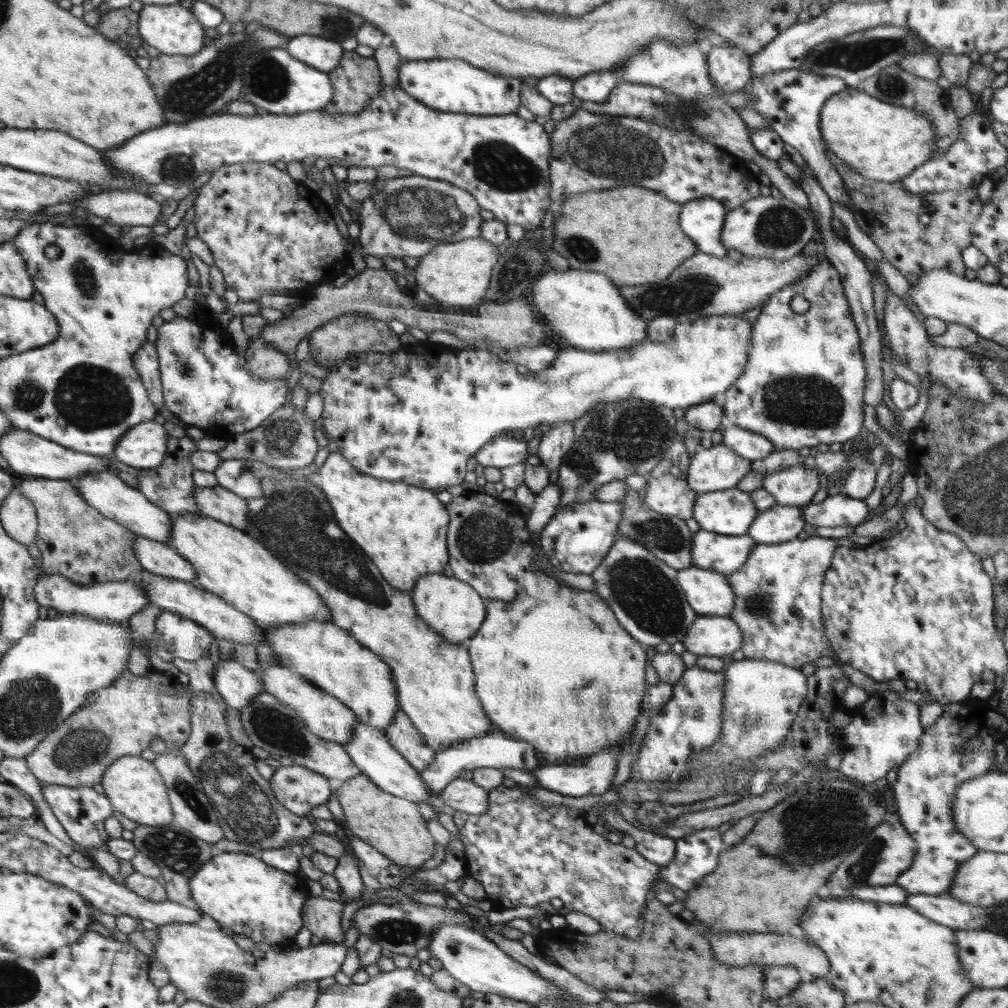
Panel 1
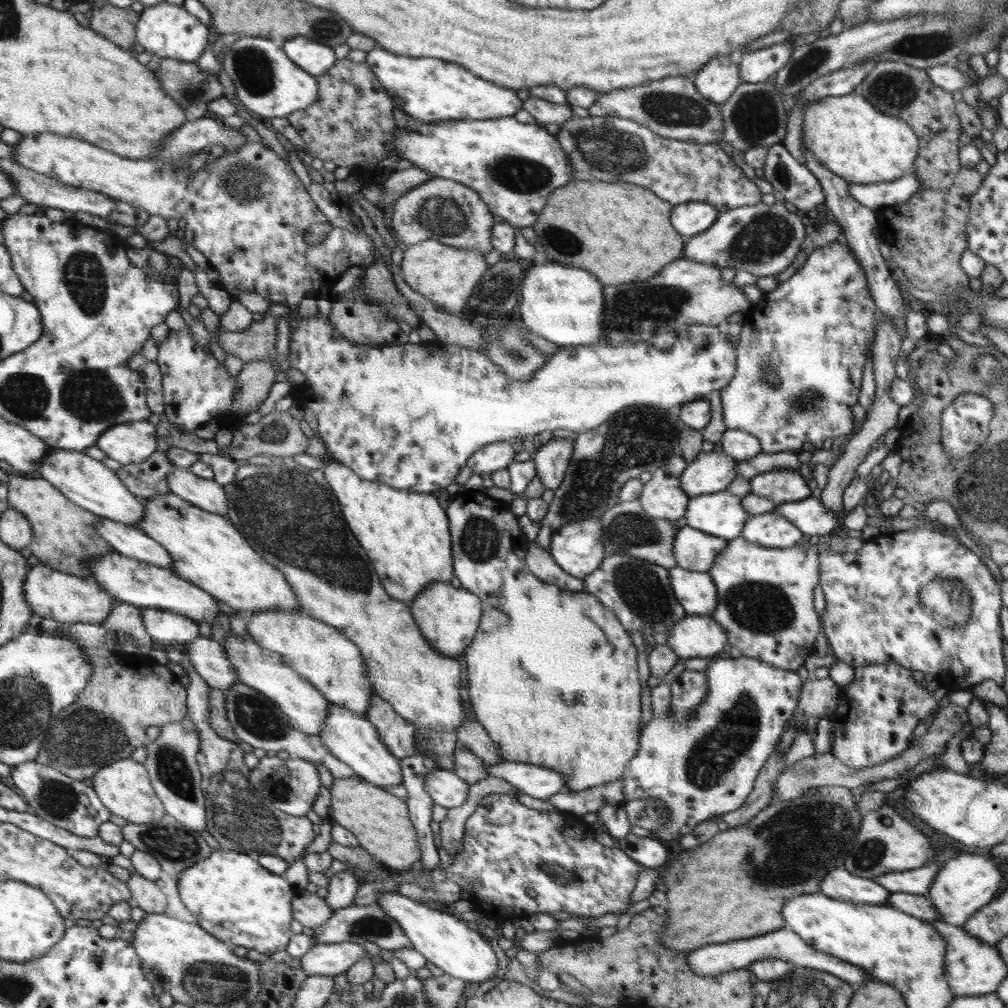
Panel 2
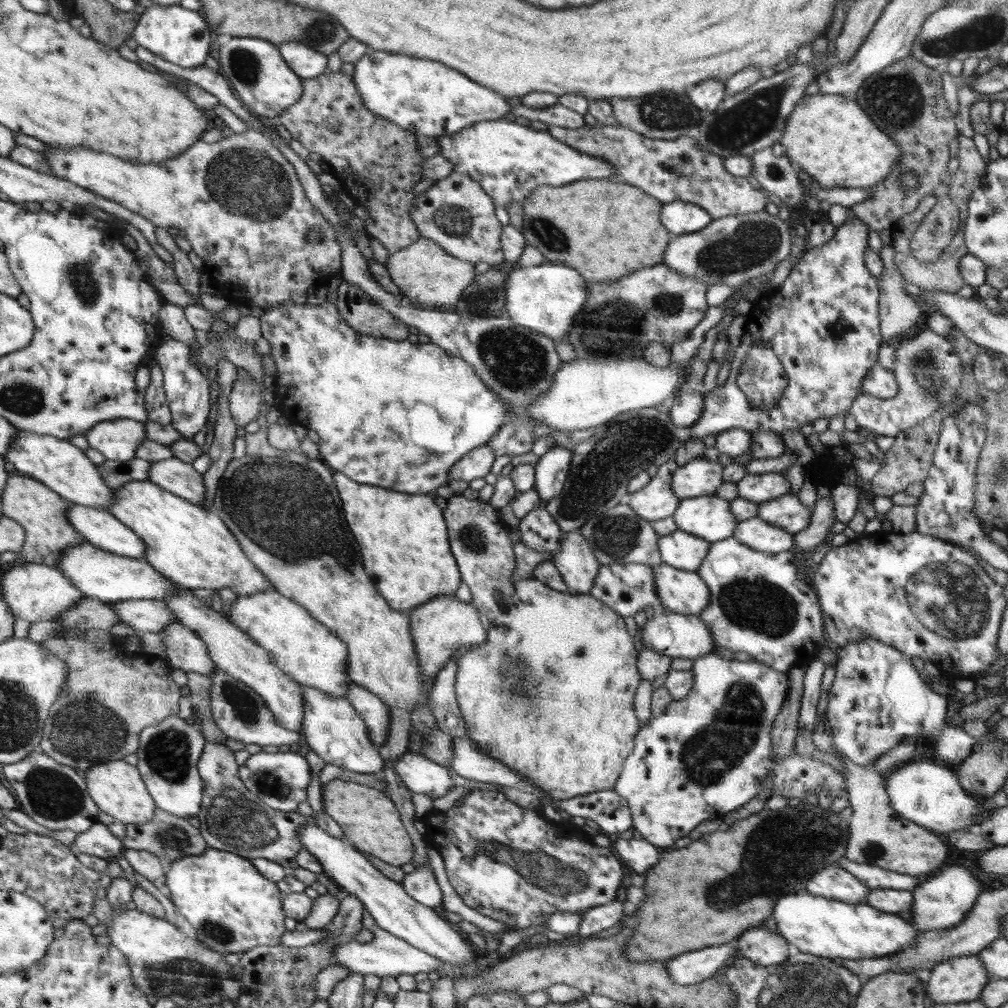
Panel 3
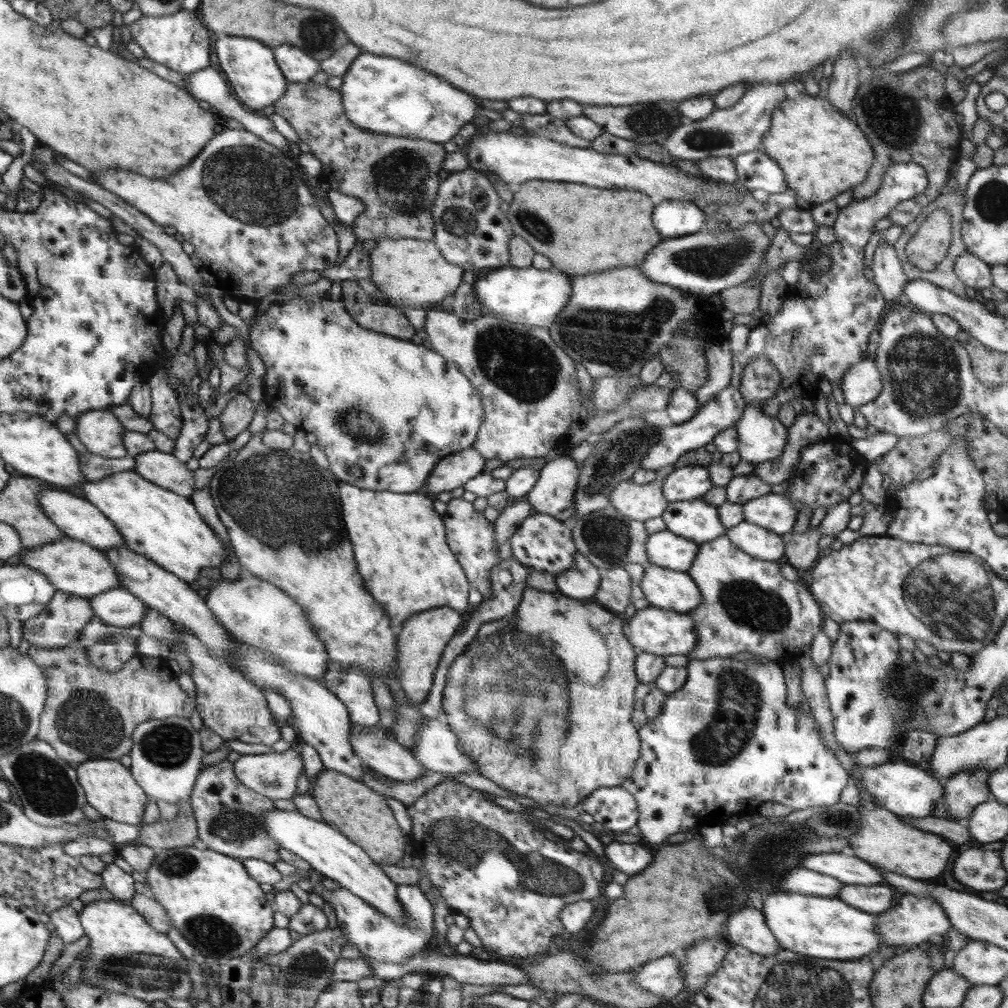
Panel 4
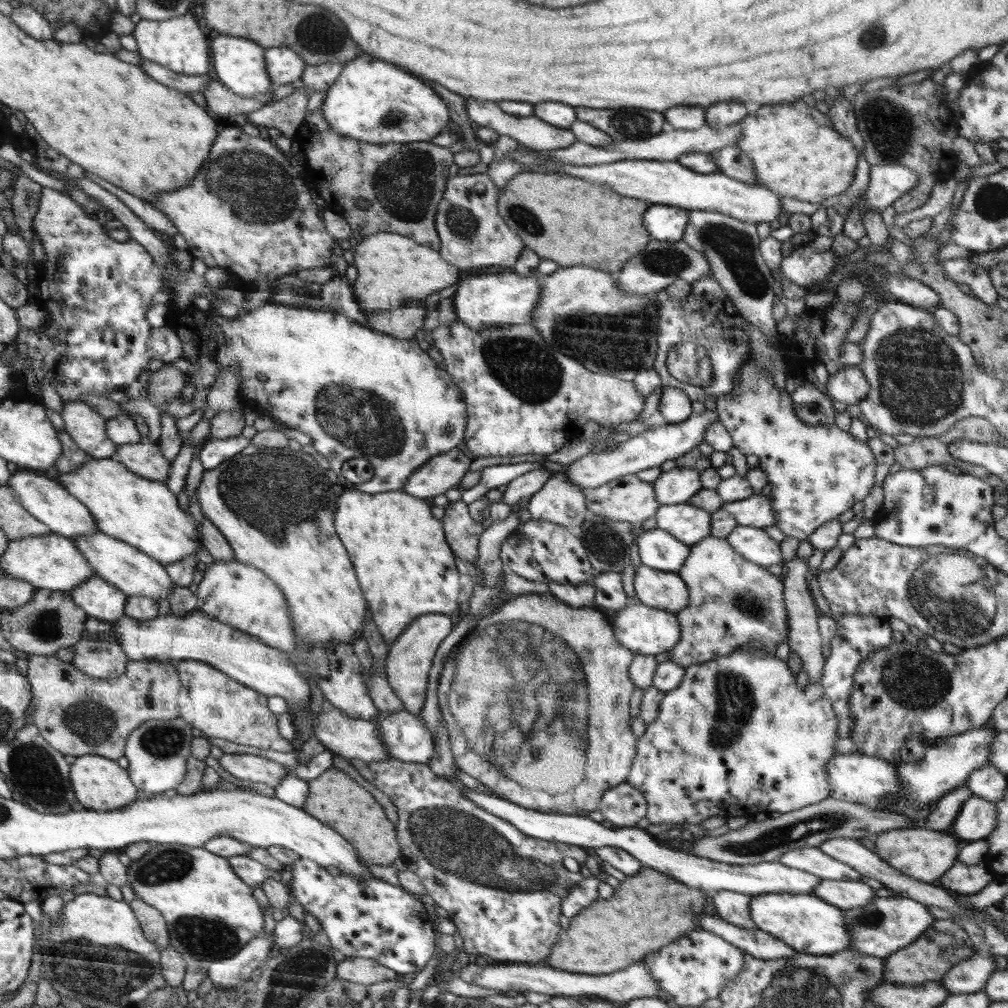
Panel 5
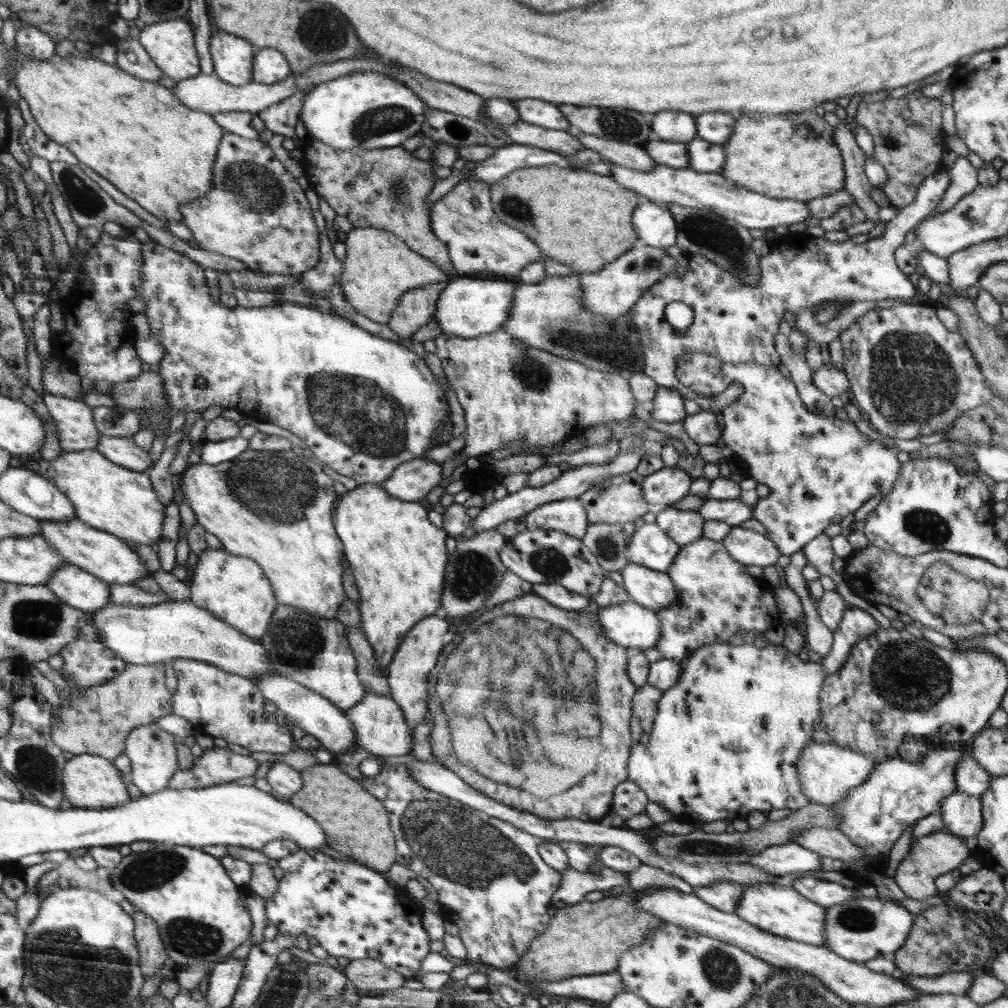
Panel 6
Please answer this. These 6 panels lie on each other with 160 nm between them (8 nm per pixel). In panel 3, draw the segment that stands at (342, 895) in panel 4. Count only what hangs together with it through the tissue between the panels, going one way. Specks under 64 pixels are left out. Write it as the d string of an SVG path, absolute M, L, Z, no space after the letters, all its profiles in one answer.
M430 865L416 867L414 872L406 874L400 883L410 895L424 906L436 908L436 904L440 904L440 900L442 900L440 886L436 884L436 878L434 878Z

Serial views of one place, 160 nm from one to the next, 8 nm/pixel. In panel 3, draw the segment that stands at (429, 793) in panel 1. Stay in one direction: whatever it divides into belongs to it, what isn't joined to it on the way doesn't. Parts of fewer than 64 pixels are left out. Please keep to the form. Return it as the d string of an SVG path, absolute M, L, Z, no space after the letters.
M304 686L306 709L304 728L306 744L322 760L346 770L378 774L384 769L384 759L378 753L378 747L369 737L369 729L359 711L344 697L337 697L309 686Z

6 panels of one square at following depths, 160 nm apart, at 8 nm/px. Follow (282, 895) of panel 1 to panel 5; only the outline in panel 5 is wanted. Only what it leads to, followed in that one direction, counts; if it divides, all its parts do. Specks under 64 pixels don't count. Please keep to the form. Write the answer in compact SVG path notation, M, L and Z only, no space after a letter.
M150 842L150 850L138 860L131 860L130 865L127 867L127 883L130 888L134 890L136 898L151 904L159 910L166 921L166 926L169 932L169 946L176 952L179 952L184 960L197 960L197 961L213 961L220 960L221 958L230 958L238 952L249 940L252 940L258 932L262 932L264 928L264 916L258 902L252 896L252 888L249 883L246 883L233 869L229 859L222 858L219 854L214 854L213 851L206 850L204 847L183 846L183 845L167 845L161 843Z

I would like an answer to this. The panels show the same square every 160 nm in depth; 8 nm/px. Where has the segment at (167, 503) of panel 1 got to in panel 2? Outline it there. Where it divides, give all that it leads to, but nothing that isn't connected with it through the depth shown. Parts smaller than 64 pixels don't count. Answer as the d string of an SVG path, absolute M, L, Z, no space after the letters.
M164 448L153 452L144 462L122 465L116 471L130 491L143 500L170 493L167 476L175 466L166 458Z

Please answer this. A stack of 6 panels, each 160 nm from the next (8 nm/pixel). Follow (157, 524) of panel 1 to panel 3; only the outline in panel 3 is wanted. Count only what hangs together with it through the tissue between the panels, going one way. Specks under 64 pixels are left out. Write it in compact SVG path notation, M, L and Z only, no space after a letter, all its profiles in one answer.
M18 429L16 441L5 457L15 466L15 473L38 479L72 503L109 512L116 501L116 491L104 481L98 466L86 457L85 451L72 445L69 440Z

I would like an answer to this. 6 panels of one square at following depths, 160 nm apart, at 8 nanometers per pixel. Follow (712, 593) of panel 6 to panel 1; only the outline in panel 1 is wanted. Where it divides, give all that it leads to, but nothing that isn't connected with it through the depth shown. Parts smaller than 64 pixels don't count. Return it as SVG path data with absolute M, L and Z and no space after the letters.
M810 536L806 540L794 538L784 543L761 544L738 570L724 574L734 591L734 606L728 615L738 625L742 633L742 652L746 659L775 661L785 666L800 669L819 658L832 657L826 644L829 640L822 626L821 590L824 573L831 566L834 552L840 548L837 540Z

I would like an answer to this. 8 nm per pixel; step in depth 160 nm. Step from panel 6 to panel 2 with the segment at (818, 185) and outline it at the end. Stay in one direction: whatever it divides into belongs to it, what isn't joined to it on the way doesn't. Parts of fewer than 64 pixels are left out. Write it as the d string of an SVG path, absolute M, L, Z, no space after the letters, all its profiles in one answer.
M854 91L841 97L824 97L804 111L801 142L821 162L830 173L850 184L892 182L913 172L913 164L918 156L917 134L902 119L884 115L874 109L863 96Z

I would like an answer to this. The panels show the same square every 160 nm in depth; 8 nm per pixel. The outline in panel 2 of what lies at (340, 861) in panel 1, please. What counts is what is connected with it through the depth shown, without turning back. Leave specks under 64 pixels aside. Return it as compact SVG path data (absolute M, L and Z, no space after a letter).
M335 867L334 875L329 879L325 901L331 910L351 906L362 880L345 867Z

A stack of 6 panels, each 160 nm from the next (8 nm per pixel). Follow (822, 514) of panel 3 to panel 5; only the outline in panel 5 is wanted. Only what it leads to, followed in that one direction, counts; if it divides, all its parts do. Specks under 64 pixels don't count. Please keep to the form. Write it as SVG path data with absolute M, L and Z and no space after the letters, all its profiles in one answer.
M794 558L786 562L788 572L783 576L784 584L784 601L786 602L787 614L787 642L789 648L794 651L794 654L800 656L802 660L802 668L808 674L810 683L819 683L822 672L825 666L824 656L822 656L822 639L819 633L819 611L815 603L808 580L808 559Z

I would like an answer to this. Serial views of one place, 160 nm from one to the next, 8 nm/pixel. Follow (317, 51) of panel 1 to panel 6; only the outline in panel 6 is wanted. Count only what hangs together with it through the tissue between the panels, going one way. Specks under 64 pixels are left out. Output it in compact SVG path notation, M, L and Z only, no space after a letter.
M266 48L256 52L254 81L260 84L276 84L292 74L286 58L275 49Z

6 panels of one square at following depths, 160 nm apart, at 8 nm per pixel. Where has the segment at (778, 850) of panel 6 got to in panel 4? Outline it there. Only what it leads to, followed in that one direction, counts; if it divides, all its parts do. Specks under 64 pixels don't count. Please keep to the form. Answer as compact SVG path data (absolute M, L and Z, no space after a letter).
M830 851L805 856L801 866L820 874L828 874L846 884L885 884L885 878L878 867L854 855L844 855L842 852Z

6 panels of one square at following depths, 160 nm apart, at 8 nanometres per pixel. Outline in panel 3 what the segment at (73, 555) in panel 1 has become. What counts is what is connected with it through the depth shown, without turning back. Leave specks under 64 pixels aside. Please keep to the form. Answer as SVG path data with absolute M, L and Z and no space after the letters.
M14 472L10 475L9 485L5 488L2 501L4 516L12 518L25 528L25 545L19 553L25 563L48 565L58 569L62 557L69 549L89 542L73 524L70 524L68 512L72 508L70 505L72 502L64 499L57 491L38 479Z

